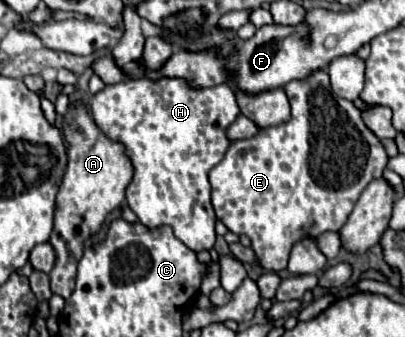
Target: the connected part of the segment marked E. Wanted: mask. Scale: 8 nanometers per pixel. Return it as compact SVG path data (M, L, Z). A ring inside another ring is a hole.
M322 69L322 73L314 73L314 77L310 77L310 81L290 81L290 85L286 85L286 95L290 99L292 105L292 119L286 125L278 125L278 127L266 127L260 129L254 137L250 139L240 139L230 143L224 159L210 171L210 185L212 185L212 207L216 211L216 217L236 235L248 235L248 239L252 241L252 249L254 251L268 251L268 265L274 265L274 273L282 271L288 267L288 255L294 243L306 239L306 237L318 237L324 231L340 231L340 227L346 223L346 217L350 215L354 203L358 201L360 193L368 187L370 181L380 179L382 171L388 163L388 155L380 143L380 139L366 127L360 109L354 107L352 101L346 99L338 99L334 97L334 91L330 89L330 81L328 81L328 73Z

